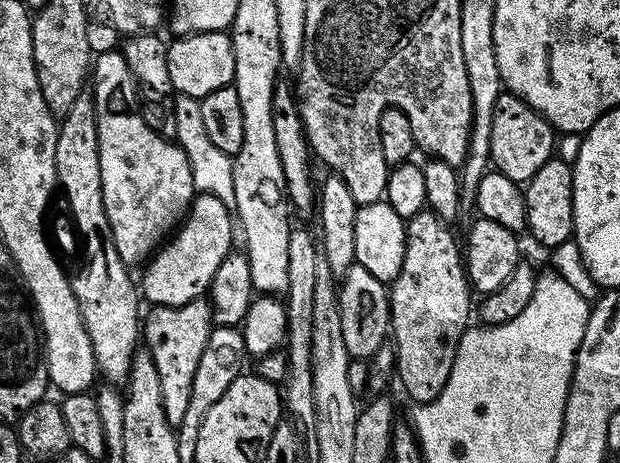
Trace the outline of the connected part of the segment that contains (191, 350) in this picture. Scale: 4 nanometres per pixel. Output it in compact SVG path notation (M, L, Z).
M200 298L181 306L165 306L164 308L155 306L150 311L151 313L148 316L146 313L142 321L141 336L153 358L153 366L157 366L157 378L161 381L161 402L165 406L165 418L169 426L177 430L181 426L181 418L185 418L189 407L189 397L193 391L193 374L197 374L197 362L201 362L201 350L205 350L213 327L211 306L206 299Z

